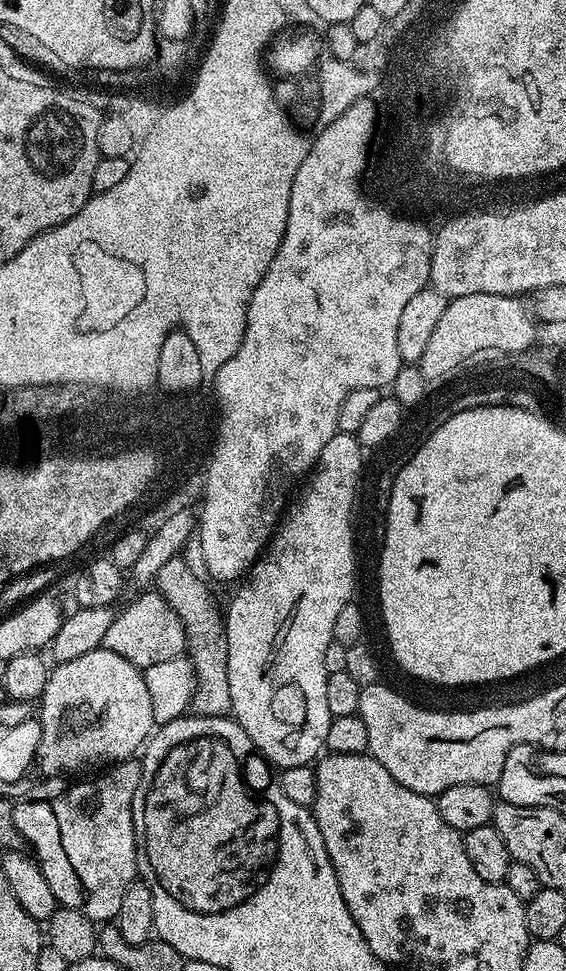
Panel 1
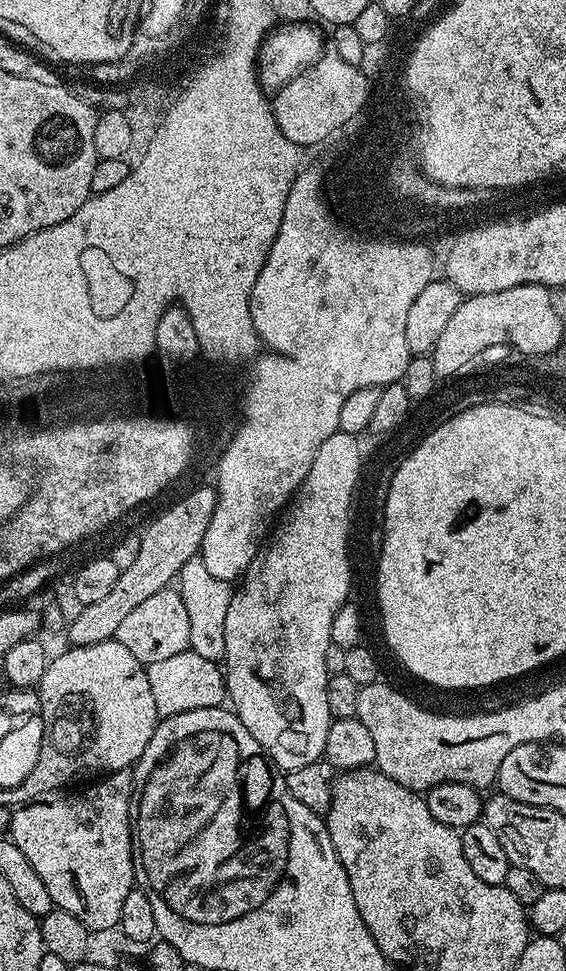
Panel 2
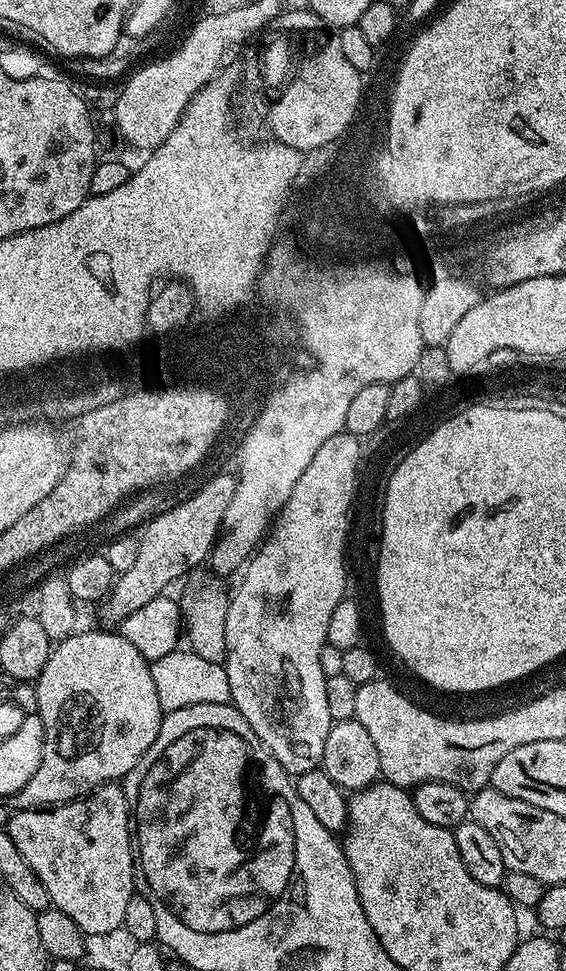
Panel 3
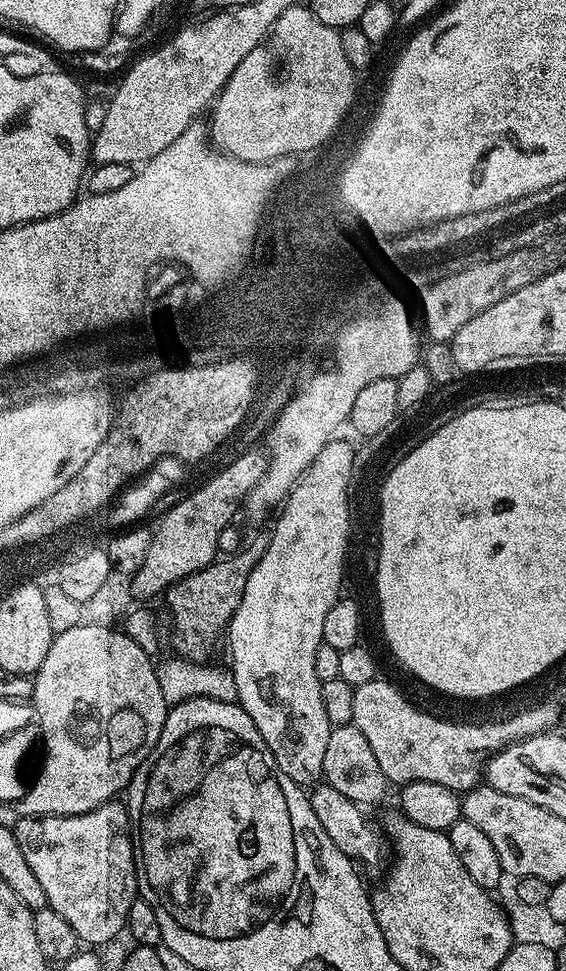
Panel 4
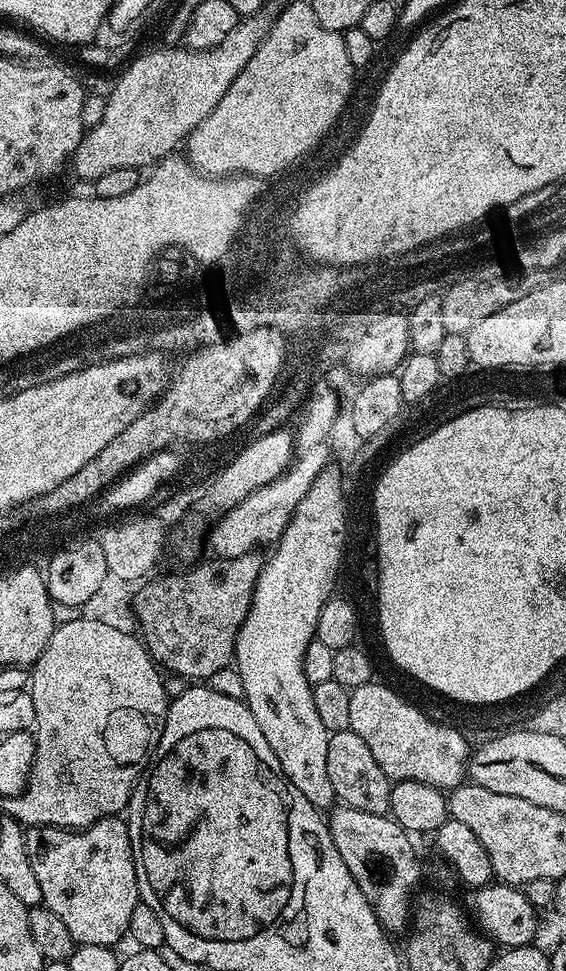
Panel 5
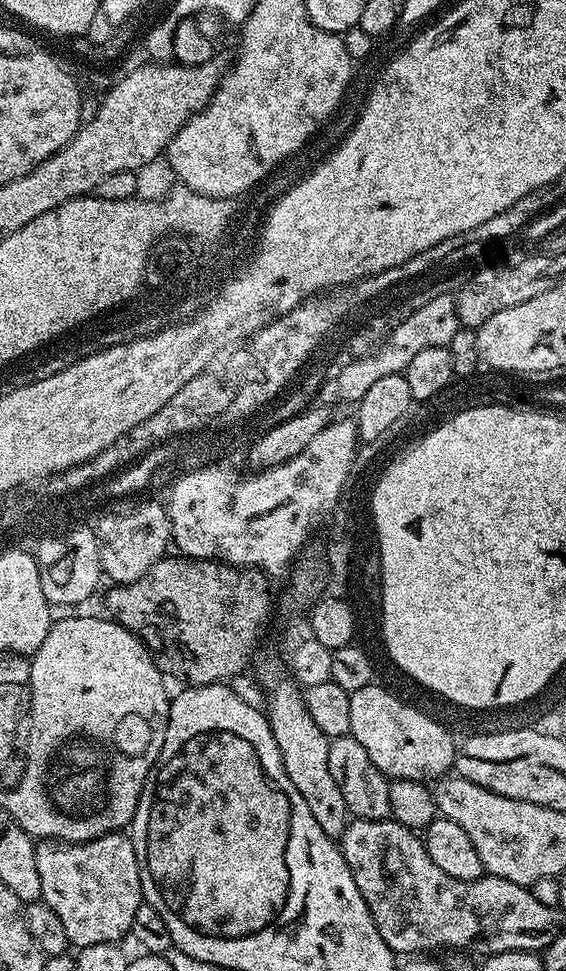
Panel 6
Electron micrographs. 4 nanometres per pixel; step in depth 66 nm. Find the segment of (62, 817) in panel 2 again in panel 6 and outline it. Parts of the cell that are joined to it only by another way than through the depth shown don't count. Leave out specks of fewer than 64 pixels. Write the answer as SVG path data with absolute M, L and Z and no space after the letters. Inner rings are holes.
M123 831L111 832L93 840L87 840L81 844L65 843L63 846L59 840L40 838L36 840L36 857L38 858L38 875L42 877L42 894L40 895L40 900L46 906L50 906L50 910L54 910L54 914L58 914L58 919L62 921L62 927L66 929L66 938L73 949L79 950L86 946L98 946L99 944L114 944L123 941L123 936L127 937L131 933L134 913L138 911L138 906L142 902L144 894L142 882L140 881L140 871L138 870L138 858L132 845L131 835L125 834Z

